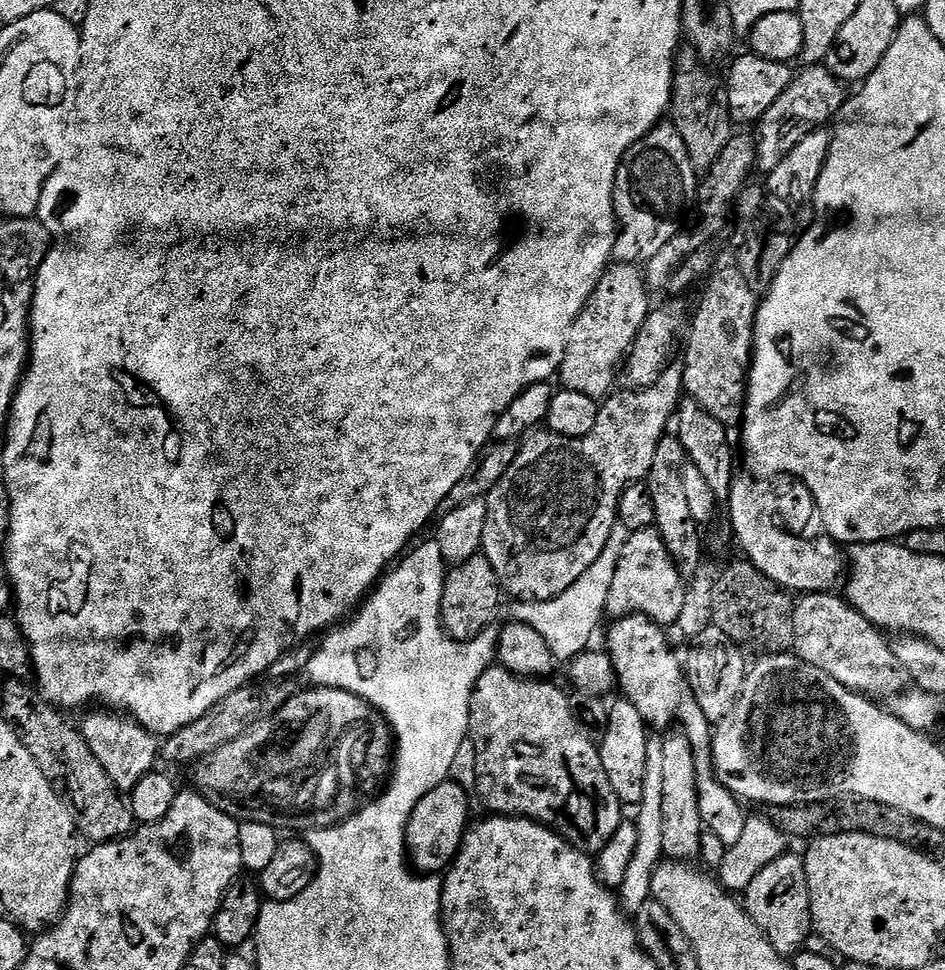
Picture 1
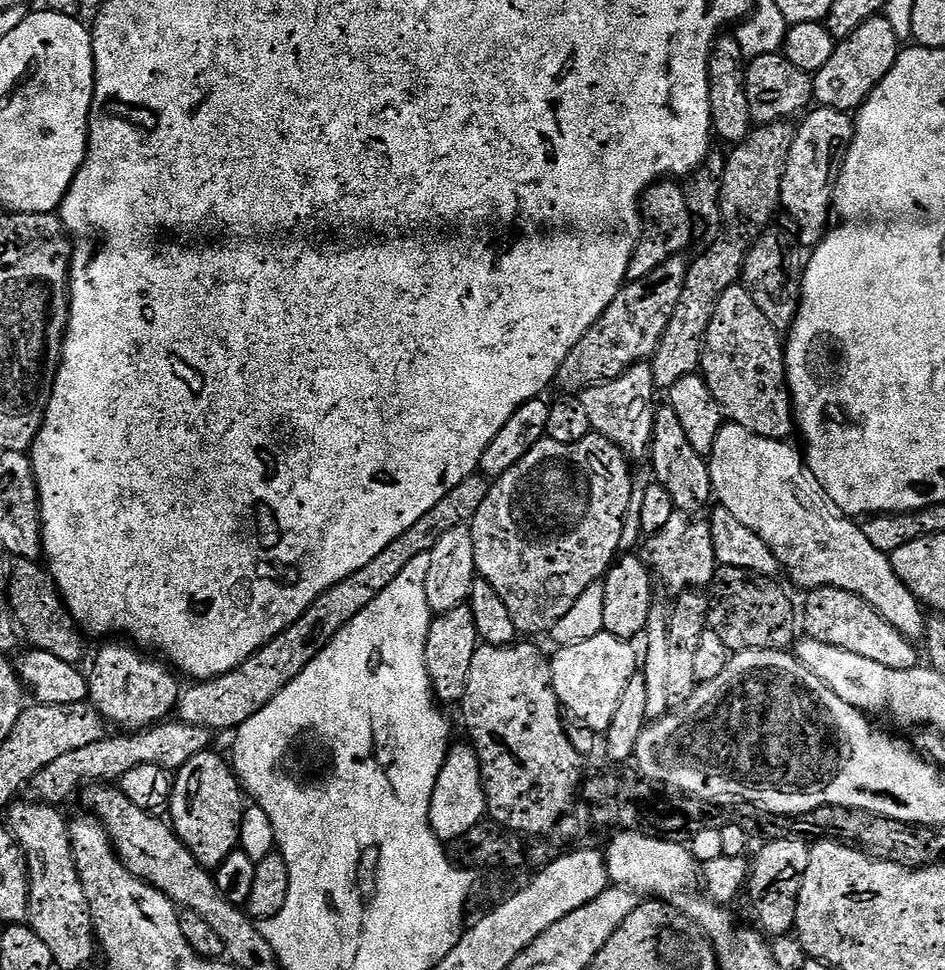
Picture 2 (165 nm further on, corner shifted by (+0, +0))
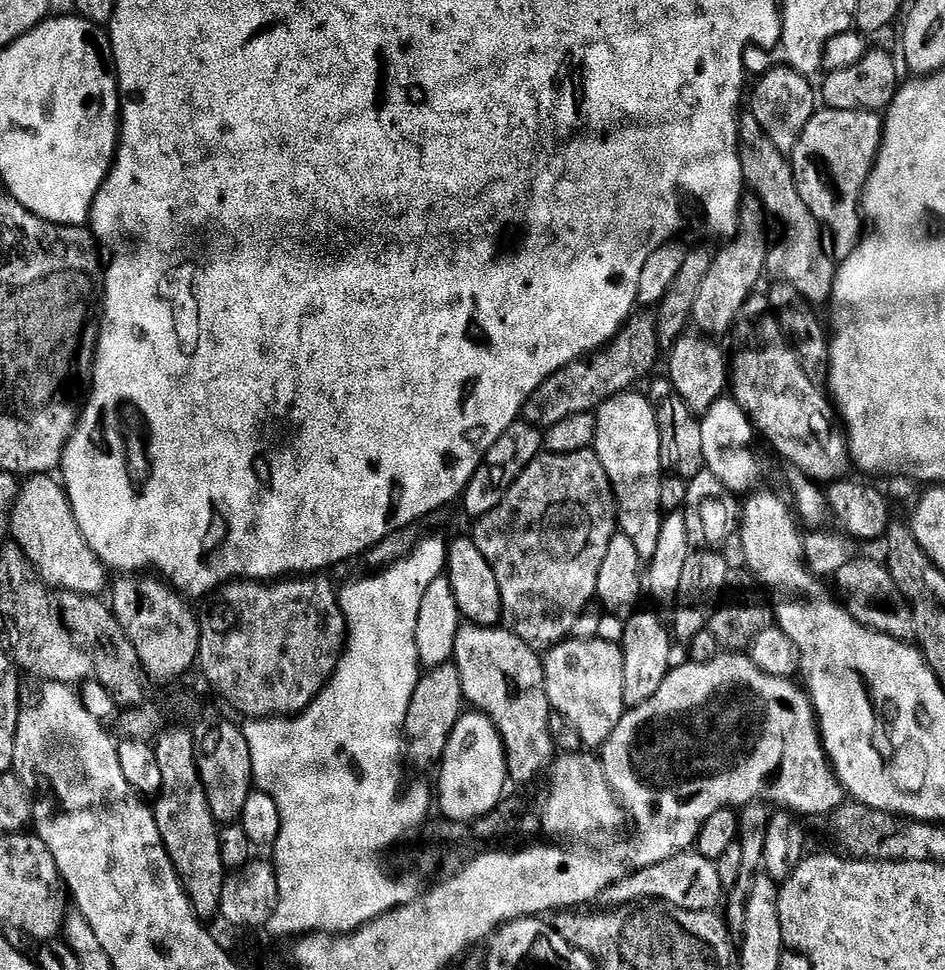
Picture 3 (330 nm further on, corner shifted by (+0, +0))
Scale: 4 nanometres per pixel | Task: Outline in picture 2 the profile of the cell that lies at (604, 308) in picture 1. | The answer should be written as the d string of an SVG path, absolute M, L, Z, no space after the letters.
M641 362L618 378L589 384L579 393L579 398L586 409L586 415L590 417L592 432L614 441L626 456L635 458L647 457L652 447L652 427L656 421L657 409L657 405L652 404L652 395L657 395L657 392L651 363Z

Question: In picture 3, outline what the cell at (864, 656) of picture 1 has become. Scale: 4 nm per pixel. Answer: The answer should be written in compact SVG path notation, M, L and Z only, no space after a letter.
M857 558L847 562L846 566L834 575L835 591L843 606L862 626L875 632L886 634L895 640L912 642L916 639L914 614L898 586L894 586L894 578L890 578L887 567L876 560Z

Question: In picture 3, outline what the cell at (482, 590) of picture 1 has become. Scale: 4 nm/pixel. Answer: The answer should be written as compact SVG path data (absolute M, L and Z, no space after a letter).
M449 662L437 668L429 668L421 675L410 698L410 706L406 710L403 734L406 741L406 756L409 761L412 759L414 767L435 769L439 765L444 759L446 742L465 708L462 678L455 663Z

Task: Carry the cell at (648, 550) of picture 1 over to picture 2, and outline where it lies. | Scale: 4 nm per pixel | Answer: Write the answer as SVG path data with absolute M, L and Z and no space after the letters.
M676 511L674 518L658 530L658 534L647 537L648 556L646 560L649 565L664 579L666 587L672 594L679 594L688 589L704 590L711 585L718 563L714 552L714 538L710 534L710 526L707 519L701 520L695 515Z

